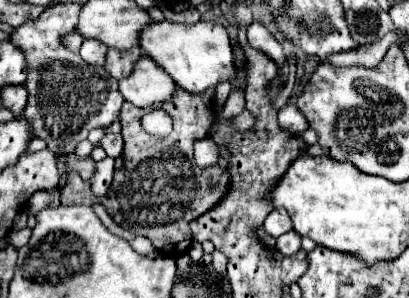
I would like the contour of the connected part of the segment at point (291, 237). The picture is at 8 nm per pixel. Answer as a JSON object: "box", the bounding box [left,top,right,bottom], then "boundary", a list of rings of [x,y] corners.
{"box":[276,232,300,256],"boundary":[[[286,232],[286,234],[282,234],[278,240],[276,240],[276,248],[282,252],[282,254],[288,254],[288,256],[292,256],[292,254],[296,254],[298,250],[300,250],[300,236],[296,234],[296,232]]]}

